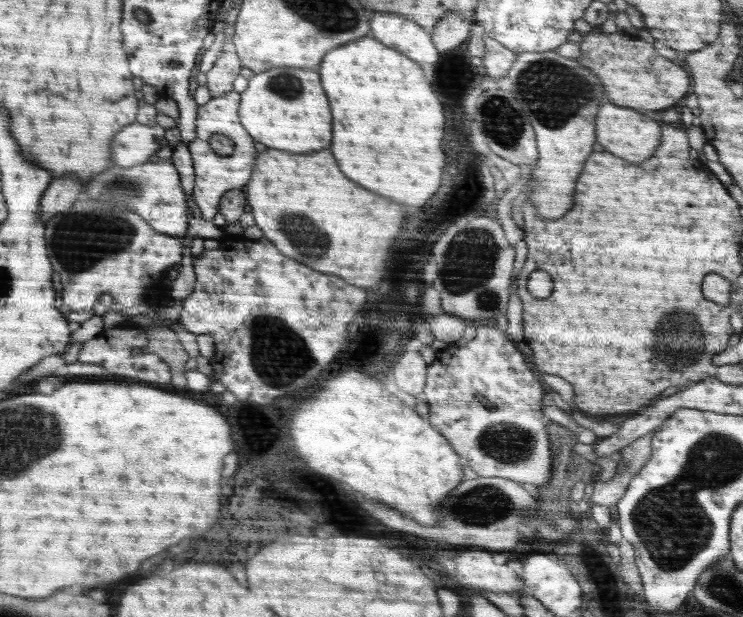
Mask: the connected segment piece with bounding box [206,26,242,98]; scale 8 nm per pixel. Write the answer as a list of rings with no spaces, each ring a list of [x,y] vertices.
[[[233,26],[224,30],[225,42],[222,45],[222,53],[206,73],[206,88],[210,90],[211,98],[225,96],[225,93],[233,89],[233,82],[240,75],[242,66],[233,43],[233,33]]]

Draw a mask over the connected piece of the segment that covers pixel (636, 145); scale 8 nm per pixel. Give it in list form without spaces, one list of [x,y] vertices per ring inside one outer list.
[[[603,104],[599,109],[597,120],[597,140],[604,151],[611,152],[614,156],[627,160],[630,163],[640,164],[652,158],[656,150],[659,150],[663,140],[663,126],[660,122],[651,119],[649,114],[636,109],[623,107],[622,105]]]

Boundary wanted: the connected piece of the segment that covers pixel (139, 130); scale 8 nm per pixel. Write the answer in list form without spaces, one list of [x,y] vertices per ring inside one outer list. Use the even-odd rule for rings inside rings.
[[[140,123],[130,124],[116,136],[116,144],[112,144],[112,163],[121,167],[134,167],[148,162],[150,154],[158,150],[156,138],[164,139],[164,128]]]

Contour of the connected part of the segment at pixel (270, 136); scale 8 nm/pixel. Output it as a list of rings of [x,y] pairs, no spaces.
[[[271,68],[253,75],[240,97],[239,119],[258,142],[288,152],[316,152],[330,146],[332,116],[318,72],[304,68]]]

